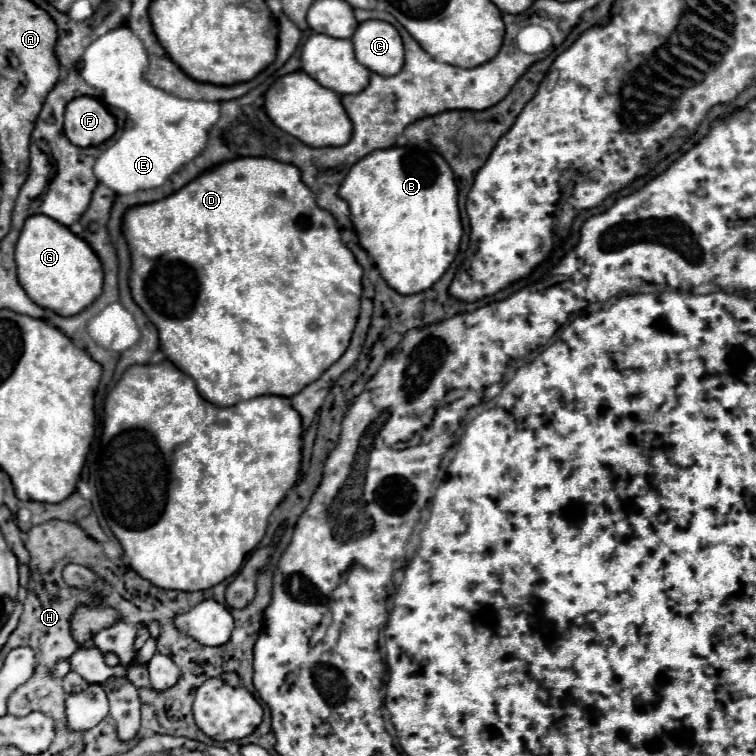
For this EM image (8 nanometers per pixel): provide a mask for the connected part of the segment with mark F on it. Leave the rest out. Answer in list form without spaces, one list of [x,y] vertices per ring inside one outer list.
[[[80,96],[66,106],[64,134],[74,146],[98,146],[116,132],[116,118],[96,98]]]

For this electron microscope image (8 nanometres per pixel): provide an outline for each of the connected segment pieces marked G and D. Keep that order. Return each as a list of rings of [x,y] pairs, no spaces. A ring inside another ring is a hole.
[[[36,214],[24,222],[22,234],[16,242],[18,282],[24,292],[42,308],[54,310],[60,316],[76,316],[88,304],[92,304],[104,282],[100,258],[88,248],[88,242],[70,232],[64,224],[50,216]]]
[[[270,158],[224,162],[164,200],[130,208],[122,234],[132,252],[134,302],[156,324],[166,358],[194,378],[208,402],[234,406],[264,394],[290,398],[346,352],[360,312],[362,266],[342,244],[334,216],[316,206],[296,166]],[[256,216],[280,216],[280,220],[256,224]]]

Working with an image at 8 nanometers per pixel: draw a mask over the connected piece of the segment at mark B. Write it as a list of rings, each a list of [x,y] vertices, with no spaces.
[[[394,146],[370,152],[368,156],[364,156],[364,160],[358,160],[350,168],[338,196],[348,202],[350,218],[360,246],[372,256],[376,268],[380,270],[380,276],[398,294],[418,294],[432,288],[432,284],[442,278],[446,268],[456,258],[462,238],[458,190],[448,162],[438,152],[420,150],[414,146]]]

